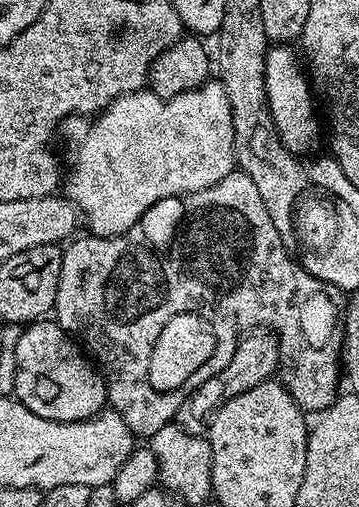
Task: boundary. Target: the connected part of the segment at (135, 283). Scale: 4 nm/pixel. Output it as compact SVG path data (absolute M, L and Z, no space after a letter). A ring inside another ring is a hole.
M234 169L223 181L207 189L167 197L151 205L141 220L122 235L113 235L110 239L88 238L74 238L68 244L70 247L62 250L59 289L52 314L60 330L78 340L81 338L84 350L97 358L96 366L105 380L108 406L127 421L134 436L151 437L159 433L163 425L174 422L179 405L183 405L187 396L199 389L207 377L215 377L215 373L231 361L237 340L254 329L268 329L276 335L281 350L279 381L302 412L320 413L337 400L337 382L343 379L343 339L339 334L339 311L337 315L337 307L329 296L330 288L289 256L290 248L279 237L279 229L271 225L255 181L241 170ZM179 315L207 317L211 325L205 327L213 331L217 353L213 361L203 365L187 383L175 387L171 395L153 395L145 379L147 355L155 355L159 331L169 325L169 321L179 319Z

